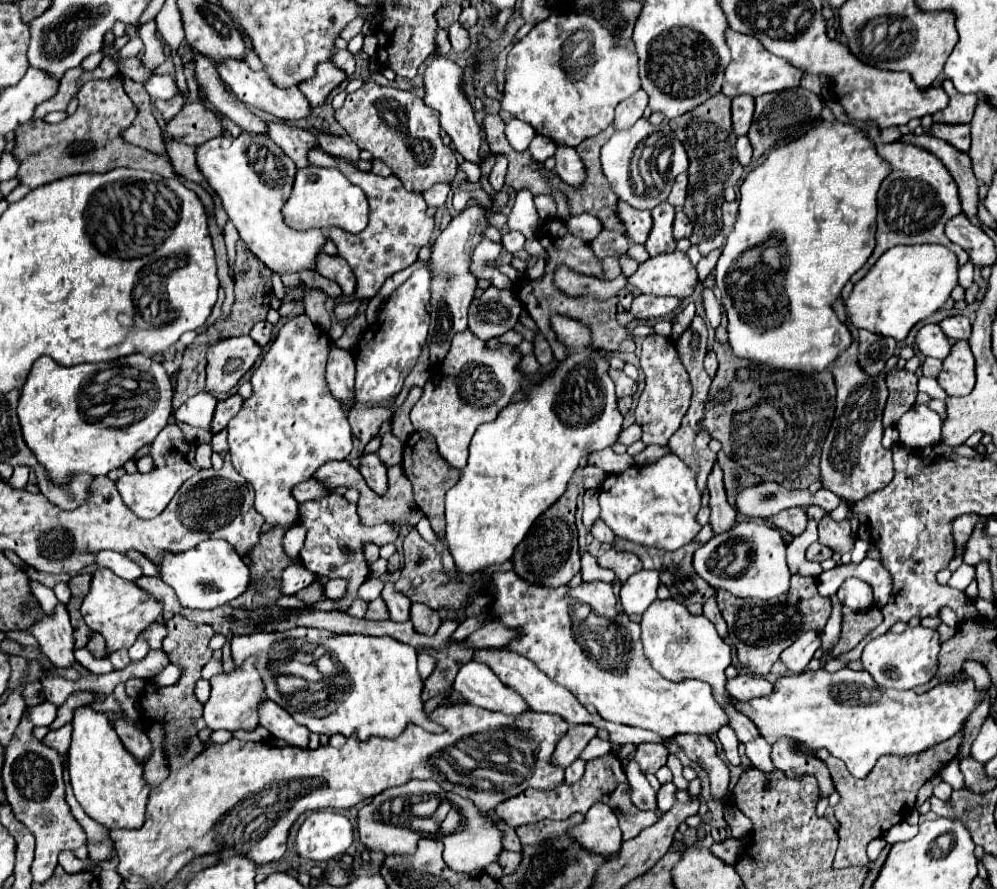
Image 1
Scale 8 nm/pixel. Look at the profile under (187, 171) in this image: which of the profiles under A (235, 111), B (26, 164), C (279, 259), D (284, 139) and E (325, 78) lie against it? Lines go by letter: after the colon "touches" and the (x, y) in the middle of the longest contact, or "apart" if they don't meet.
A: apart
B: touches (189, 178)
C: touches (203, 174)
D: apart
E: apart

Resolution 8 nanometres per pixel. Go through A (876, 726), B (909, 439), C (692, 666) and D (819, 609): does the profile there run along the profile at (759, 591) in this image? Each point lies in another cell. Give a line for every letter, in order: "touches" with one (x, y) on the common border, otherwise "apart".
A: apart
B: apart
C: apart
D: touches (744, 597)

